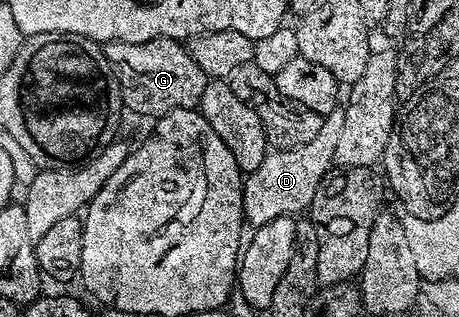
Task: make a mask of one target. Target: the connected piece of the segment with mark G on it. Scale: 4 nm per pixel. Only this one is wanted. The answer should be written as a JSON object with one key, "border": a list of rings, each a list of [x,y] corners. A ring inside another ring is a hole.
{"border":[[[158,36],[140,44],[108,40],[103,44],[103,53],[115,72],[128,113],[158,118],[178,108],[195,108],[209,82],[201,66],[193,62],[190,47],[168,36]]]}

